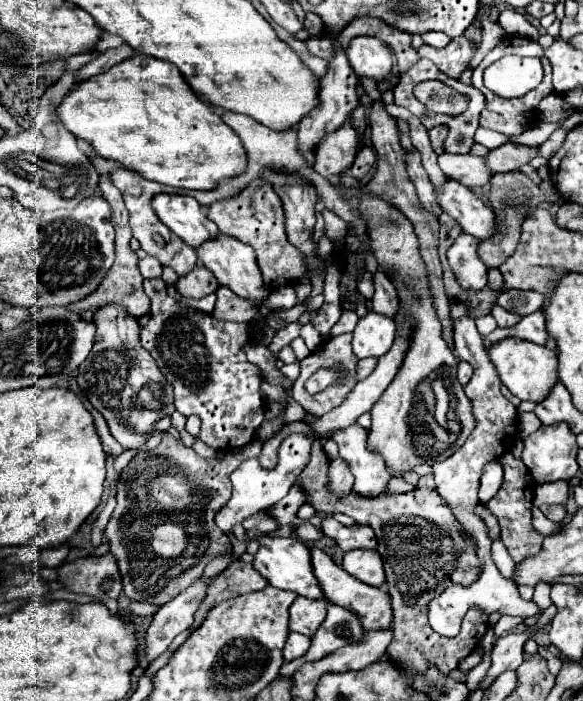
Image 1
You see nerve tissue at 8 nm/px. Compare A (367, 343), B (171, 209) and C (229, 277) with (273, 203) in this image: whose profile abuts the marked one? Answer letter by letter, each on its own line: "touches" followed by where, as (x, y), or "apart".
A: apart
B: touches (211, 219)
C: touches (254, 253)

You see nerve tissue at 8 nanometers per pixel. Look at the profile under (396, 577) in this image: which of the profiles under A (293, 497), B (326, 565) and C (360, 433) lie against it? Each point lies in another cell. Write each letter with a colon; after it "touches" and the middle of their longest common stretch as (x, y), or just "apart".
A: touches (302, 491)
B: touches (390, 605)
C: touches (367, 495)

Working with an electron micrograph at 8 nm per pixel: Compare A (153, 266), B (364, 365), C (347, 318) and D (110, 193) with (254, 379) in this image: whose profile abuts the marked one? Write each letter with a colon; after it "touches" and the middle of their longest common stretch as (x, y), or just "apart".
A: touches (151, 278)
B: apart
C: apart
D: touches (146, 294)

